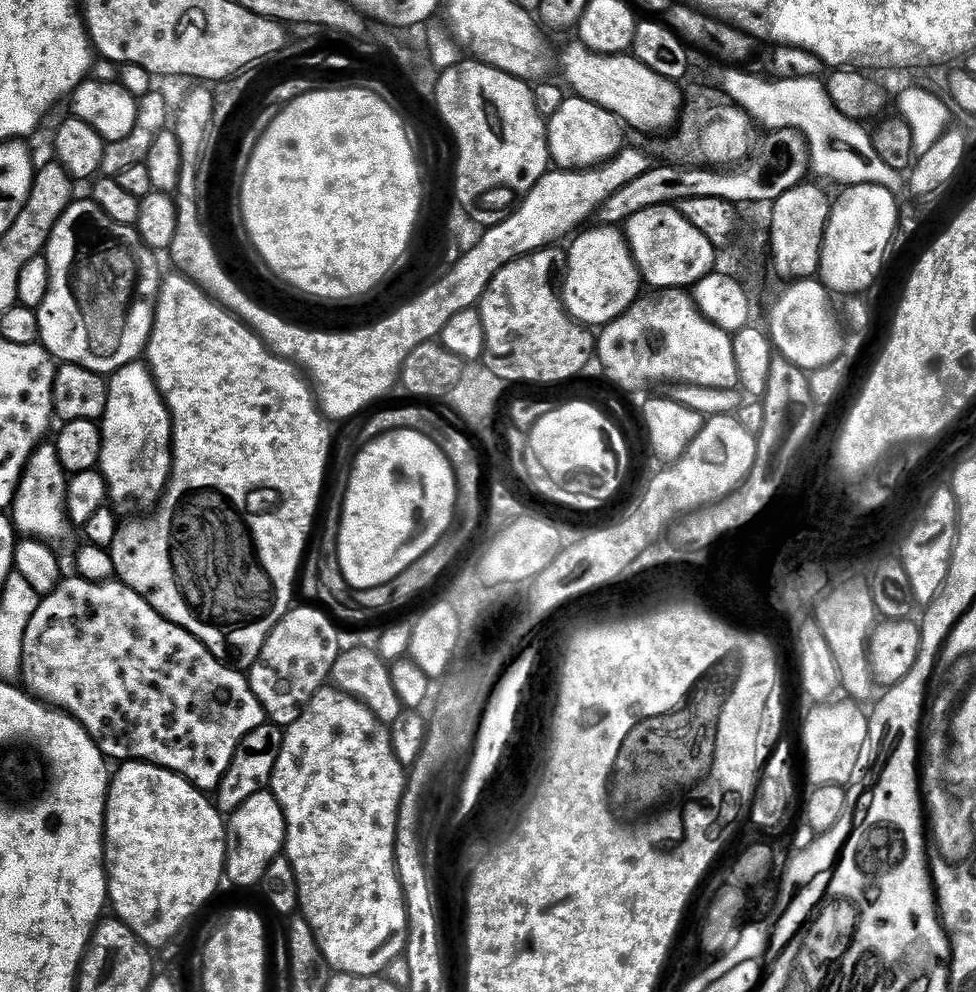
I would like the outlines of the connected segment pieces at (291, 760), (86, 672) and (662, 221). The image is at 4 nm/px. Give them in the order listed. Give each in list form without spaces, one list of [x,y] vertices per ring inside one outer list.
[[[334,687],[321,688],[298,722],[287,725],[270,790],[286,818],[283,855],[290,858],[298,877],[299,911],[310,922],[333,972],[381,975],[408,947],[408,915],[396,869],[396,827],[406,787],[404,776],[406,769],[394,758],[389,725],[381,723],[365,704]]]
[[[64,578],[52,593],[41,599],[38,610],[34,610],[34,618],[30,618],[30,626],[26,626],[22,684],[45,704],[61,709],[74,717],[90,734],[90,738],[100,748],[101,754],[109,761],[142,760],[145,764],[159,764],[161,768],[186,778],[205,794],[215,793],[220,787],[226,770],[230,770],[240,744],[251,732],[258,730],[258,726],[266,722],[264,707],[258,702],[254,690],[248,684],[248,677],[243,671],[230,668],[218,658],[214,658],[214,654],[210,654],[208,647],[198,638],[194,638],[194,634],[190,634],[184,628],[179,628],[174,622],[158,614],[158,610],[154,610],[150,602],[143,600],[137,592],[130,590],[130,586],[126,586],[115,578],[102,582]]]
[[[659,204],[646,210],[638,210],[634,218],[623,225],[622,231],[628,237],[628,248],[640,272],[641,281],[649,284],[649,289],[665,288],[691,289],[702,278],[717,267],[718,250],[698,230],[698,226],[690,226],[680,213],[679,207]]]

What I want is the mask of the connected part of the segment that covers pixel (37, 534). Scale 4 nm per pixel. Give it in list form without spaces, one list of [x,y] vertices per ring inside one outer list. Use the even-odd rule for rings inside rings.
[[[44,442],[36,453],[28,459],[24,467],[24,476],[16,491],[16,498],[10,509],[10,519],[17,533],[30,538],[39,538],[45,542],[53,542],[64,532],[66,525],[66,494],[68,493],[69,477],[58,458],[55,443]]]

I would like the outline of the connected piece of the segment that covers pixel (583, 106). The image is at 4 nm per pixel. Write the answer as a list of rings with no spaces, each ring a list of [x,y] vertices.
[[[575,94],[562,102],[562,108],[553,117],[546,120],[548,126],[548,149],[551,150],[552,164],[556,168],[593,168],[605,164],[625,147],[623,120],[602,110],[594,102],[586,102]]]

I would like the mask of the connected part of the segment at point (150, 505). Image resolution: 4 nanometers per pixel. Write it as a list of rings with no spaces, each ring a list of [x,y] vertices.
[[[147,363],[127,364],[112,373],[100,433],[104,441],[98,470],[104,475],[117,517],[136,518],[139,512],[151,513],[172,477],[172,415]]]

